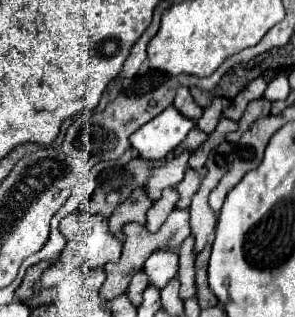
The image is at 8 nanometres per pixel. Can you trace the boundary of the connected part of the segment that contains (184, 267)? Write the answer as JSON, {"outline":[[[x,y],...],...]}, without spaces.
{"outline":[[[186,237],[184,243],[180,245],[180,251],[178,251],[178,281],[180,281],[180,299],[186,301],[190,299],[190,295],[196,293],[194,289],[194,253],[192,253],[192,247],[194,247],[194,237]]]}

